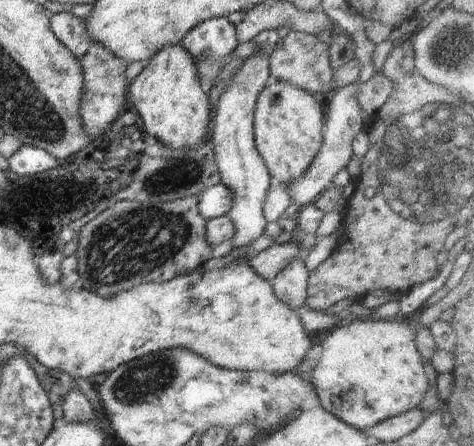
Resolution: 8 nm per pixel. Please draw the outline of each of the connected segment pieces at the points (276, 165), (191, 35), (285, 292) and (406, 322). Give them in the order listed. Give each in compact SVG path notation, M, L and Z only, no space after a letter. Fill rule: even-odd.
M273 79L260 92L253 117L256 149L264 160L270 177L280 180L286 186L298 182L322 148L324 126L324 112L320 108L320 102L310 92L297 88L290 82Z
M219 17L194 26L179 44L194 58L197 77L209 90L239 42L235 26L226 17Z
M296 258L278 272L278 276L272 280L272 290L278 300L297 311L302 304L306 303L308 276L305 263Z
M419 315L418 322L409 319L381 320L360 316L353 317L336 328L334 332L326 334L326 338L321 343L322 357L313 364L314 374L310 381L316 390L322 408L357 430L370 428L388 418L417 408L424 400L429 388L423 360L416 347L418 326L424 326L420 322Z

